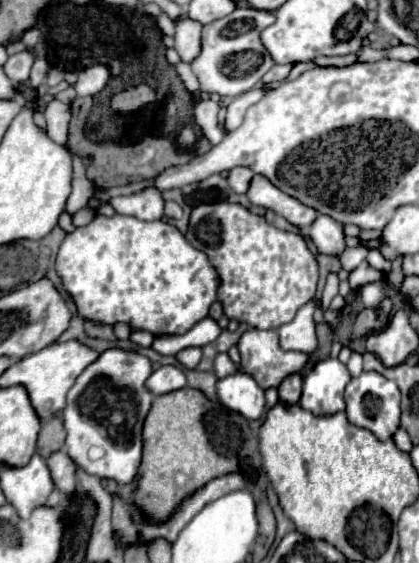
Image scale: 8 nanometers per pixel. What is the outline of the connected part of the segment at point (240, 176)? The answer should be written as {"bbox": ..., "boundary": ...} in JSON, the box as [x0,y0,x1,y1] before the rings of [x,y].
{"bbox":[228,167,254,193],"boundary":[[[234,167],[230,171],[230,175],[228,175],[228,185],[236,193],[246,193],[252,177],[254,177],[252,169],[248,169],[248,167]]]}

